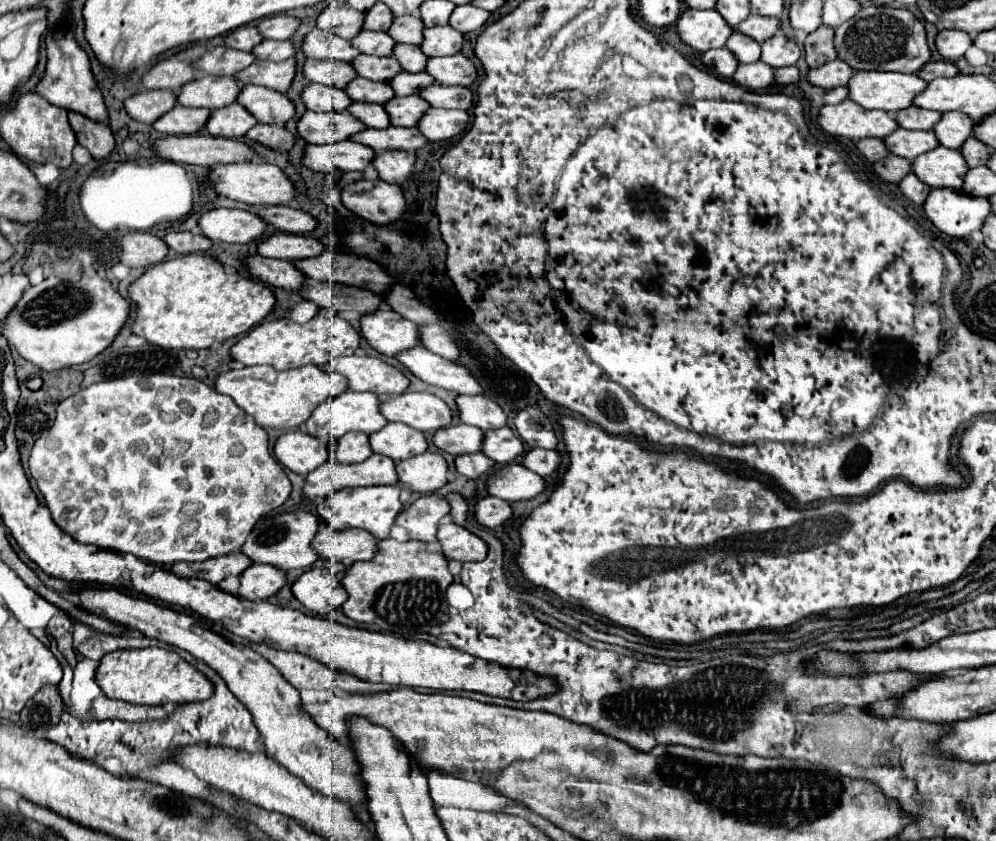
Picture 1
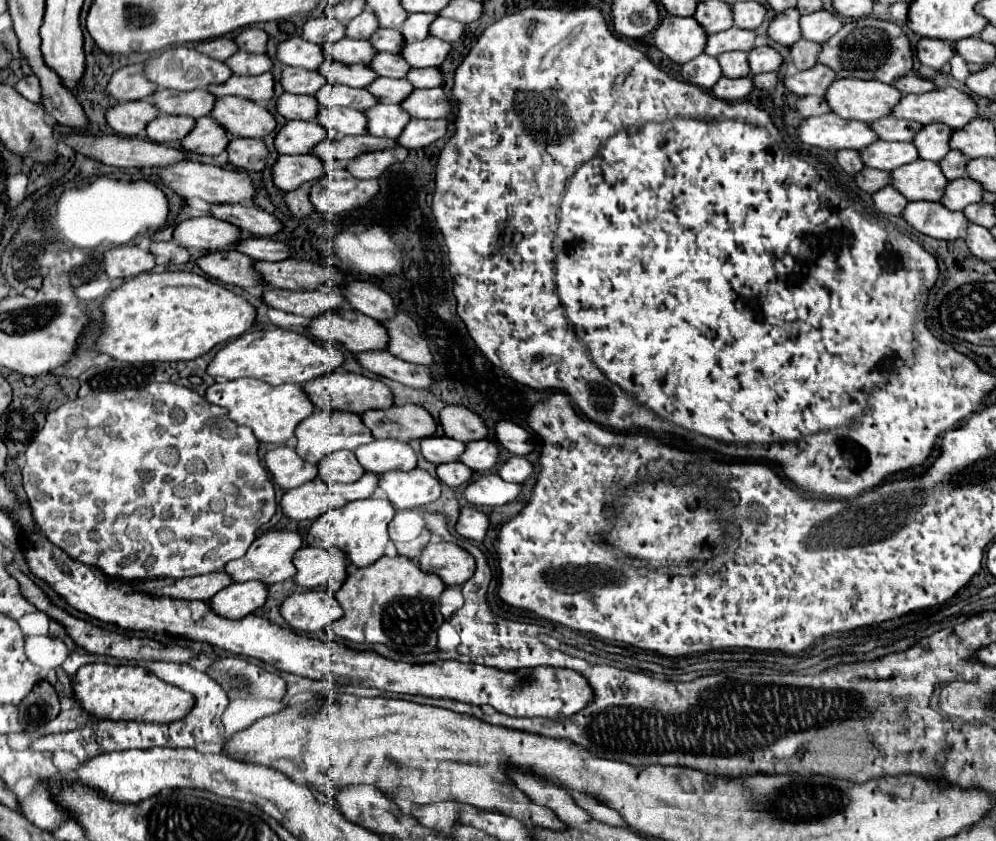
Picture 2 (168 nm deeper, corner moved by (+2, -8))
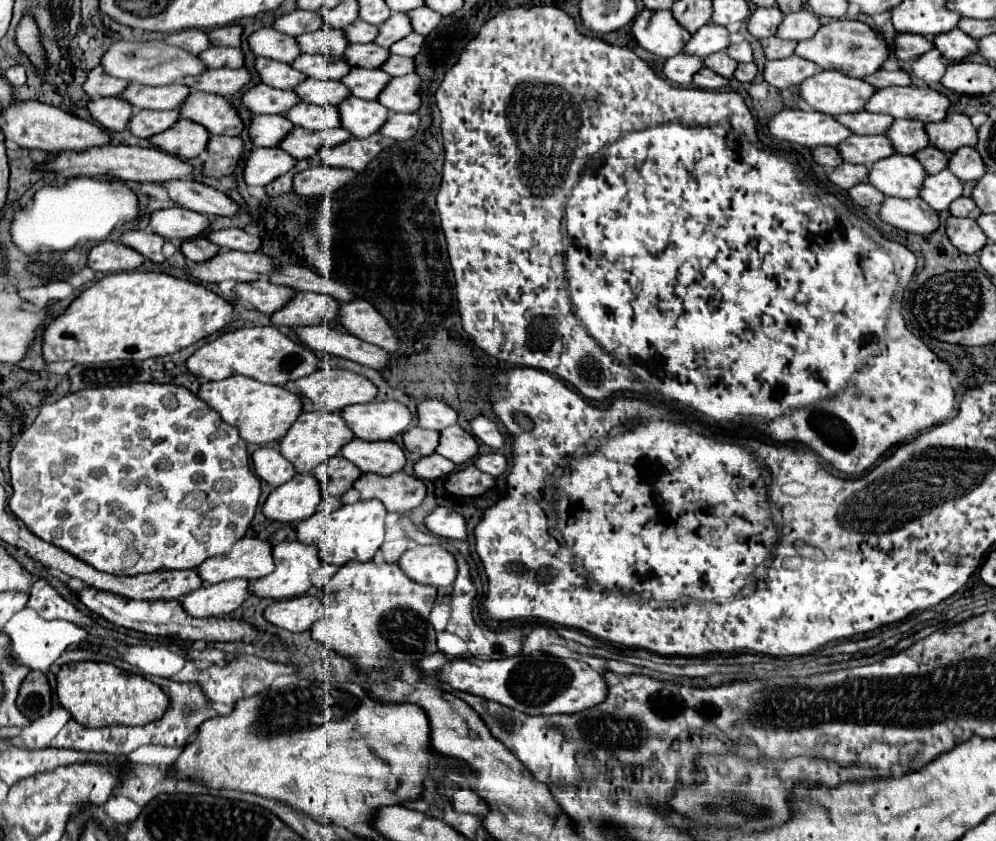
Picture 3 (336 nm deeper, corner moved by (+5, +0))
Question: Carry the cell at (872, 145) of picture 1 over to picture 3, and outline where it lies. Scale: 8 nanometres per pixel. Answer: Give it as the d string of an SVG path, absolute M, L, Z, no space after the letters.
M819 146L813 150L813 156L815 156L815 162L827 170L843 164L843 158L841 158L841 154L837 154L835 146Z

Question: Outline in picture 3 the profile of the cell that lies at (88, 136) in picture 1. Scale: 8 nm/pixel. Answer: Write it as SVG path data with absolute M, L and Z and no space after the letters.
M25 12L15 28L17 32L17 46L23 54L29 54L33 62L41 62L41 38L37 38L37 22L33 22L33 16Z

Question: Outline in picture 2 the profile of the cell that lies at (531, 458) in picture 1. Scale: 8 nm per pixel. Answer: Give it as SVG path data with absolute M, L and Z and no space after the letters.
M512 456L496 470L496 474L506 482L524 482L530 472L532 472L532 464L522 456Z

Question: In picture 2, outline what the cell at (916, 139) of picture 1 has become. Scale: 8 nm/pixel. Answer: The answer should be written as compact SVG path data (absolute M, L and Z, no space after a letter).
M878 140L864 150L860 150L860 158L864 166L892 172L898 166L904 166L908 162L914 162L918 158L916 148L910 142L884 142Z

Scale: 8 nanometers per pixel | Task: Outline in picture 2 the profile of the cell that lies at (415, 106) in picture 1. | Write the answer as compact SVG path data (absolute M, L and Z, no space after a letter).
M376 104L364 112L368 120L368 134L380 138L398 138L408 124L408 114L398 104Z

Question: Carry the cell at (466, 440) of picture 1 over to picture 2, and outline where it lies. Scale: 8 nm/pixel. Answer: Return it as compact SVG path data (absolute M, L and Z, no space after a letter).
M430 436L420 442L420 452L428 462L442 464L442 462L456 462L458 456L464 452L464 446L466 444L456 442L454 438Z

